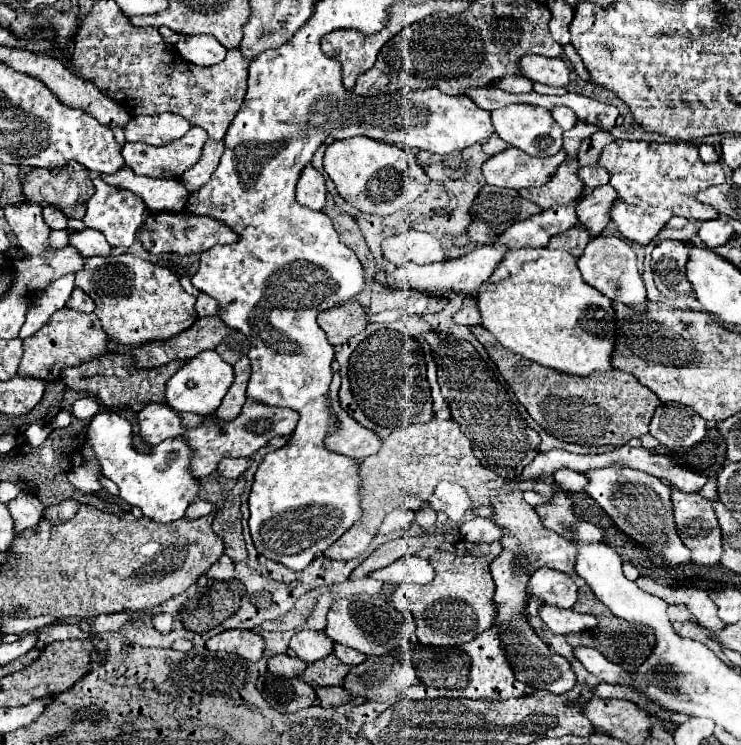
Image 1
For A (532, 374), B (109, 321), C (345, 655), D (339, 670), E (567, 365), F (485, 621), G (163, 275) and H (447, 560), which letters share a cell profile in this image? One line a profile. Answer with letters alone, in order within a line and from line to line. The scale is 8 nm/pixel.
A
B G
C
D
E
F H

